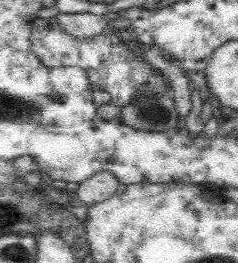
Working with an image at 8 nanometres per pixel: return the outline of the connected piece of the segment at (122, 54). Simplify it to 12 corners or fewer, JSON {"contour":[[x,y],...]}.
{"contour":[[36,18],[31,53],[50,69],[81,67],[118,108],[163,90],[160,71],[111,29],[90,41]]}

